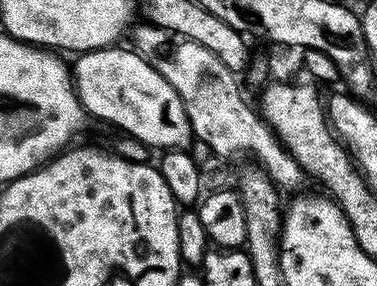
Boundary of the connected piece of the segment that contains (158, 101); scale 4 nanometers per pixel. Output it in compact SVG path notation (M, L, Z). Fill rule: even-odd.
M109 46L107 48L93 48L91 52L85 52L83 54L77 55L76 68L74 64L74 83L76 85L76 96L80 99L81 106L84 107L85 113L89 117L97 116L100 120L105 120L108 124L113 124L116 128L121 128L121 133L127 134L136 140L140 140L141 143L148 146L149 149L155 150L155 148L160 148L159 150L184 150L189 147L188 143L193 143L194 137L192 133L193 123L188 118L188 109L184 106L184 100L178 93L174 90L174 86L170 86L170 82L165 78L164 75L156 69L153 64L148 63L139 52L133 50L131 47L120 48L121 46Z

